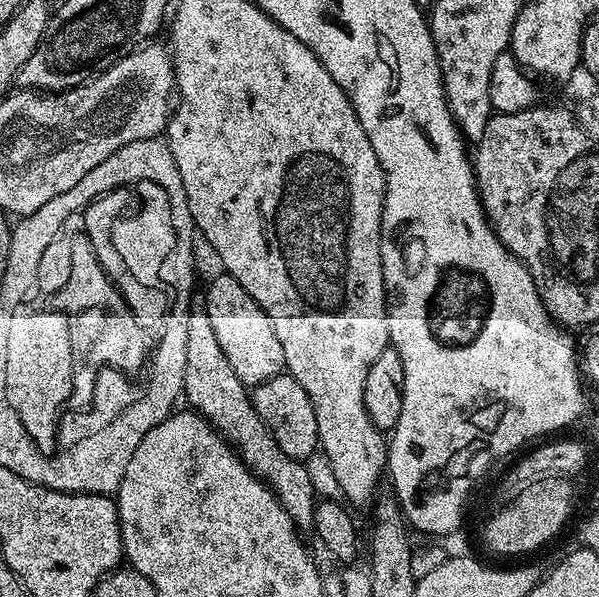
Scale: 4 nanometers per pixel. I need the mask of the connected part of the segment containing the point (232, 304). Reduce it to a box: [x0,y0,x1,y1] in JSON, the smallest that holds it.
[203,273,285,389]

